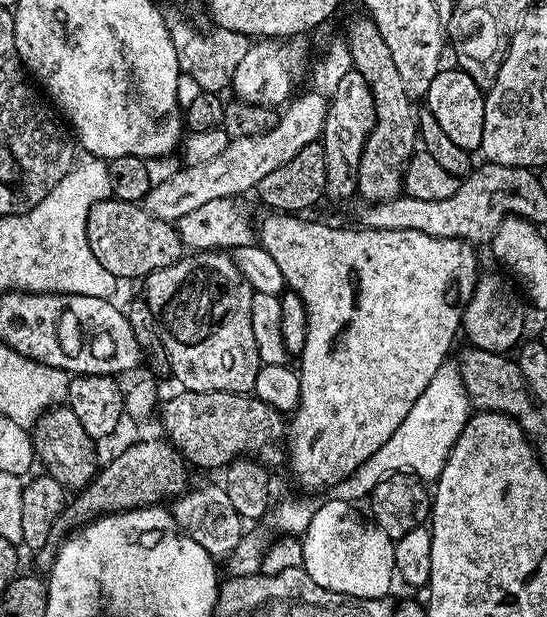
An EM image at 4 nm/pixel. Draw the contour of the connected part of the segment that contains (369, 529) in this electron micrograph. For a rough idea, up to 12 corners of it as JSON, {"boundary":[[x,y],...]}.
{"boundary":[[348,500],[300,537],[315,588],[389,597],[394,541]]}

